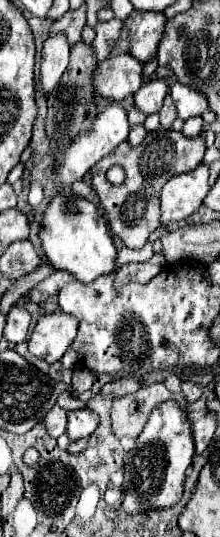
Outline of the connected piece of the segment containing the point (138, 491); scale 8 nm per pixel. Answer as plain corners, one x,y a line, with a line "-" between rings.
176,402
156,408
136,440
134,450
128,452
124,466
124,514
138,514
148,510
160,510
176,506
184,494
186,470
192,464
192,432
188,432
188,418
182,414

